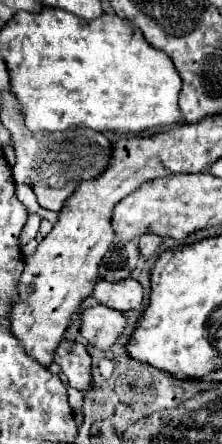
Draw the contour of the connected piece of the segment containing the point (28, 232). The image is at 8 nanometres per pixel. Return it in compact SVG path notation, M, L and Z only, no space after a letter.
M32 214L32 216L28 218L28 222L26 222L26 226L22 228L20 238L18 238L18 246L20 246L20 250L24 250L24 246L26 246L32 238L36 238L38 230L40 230L40 216Z

